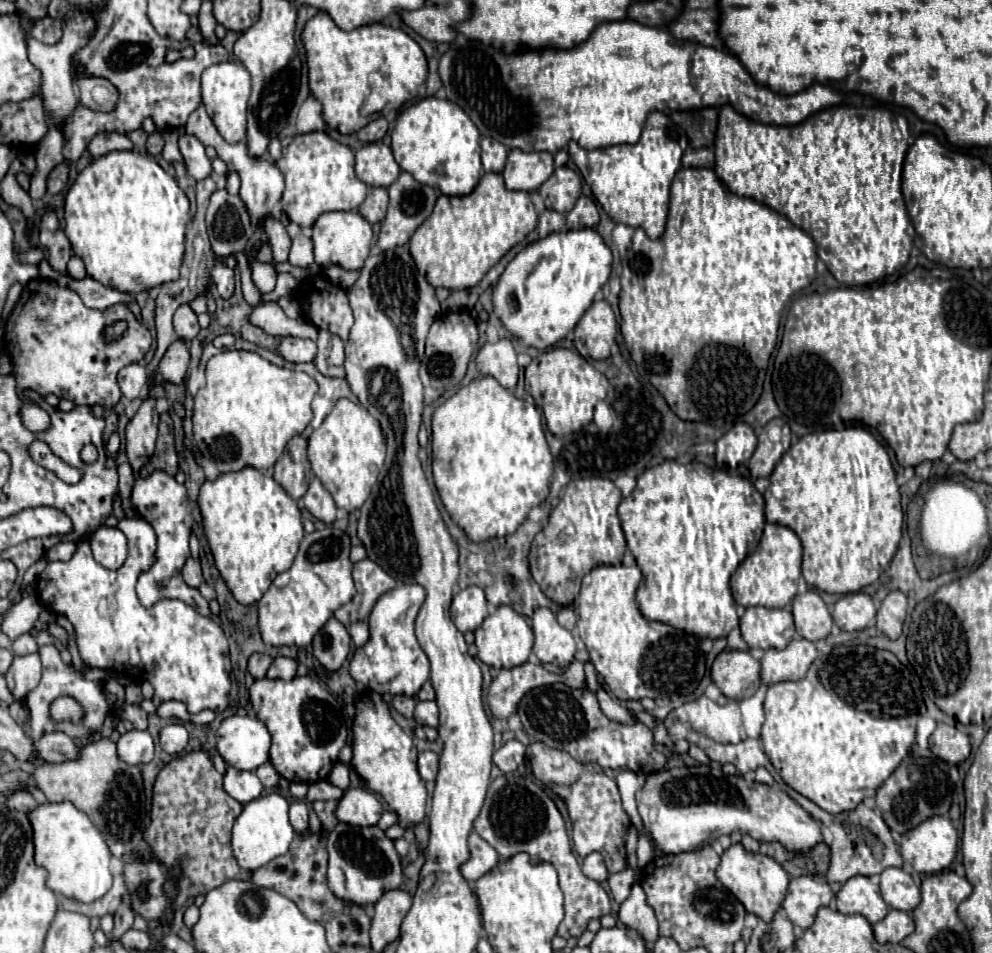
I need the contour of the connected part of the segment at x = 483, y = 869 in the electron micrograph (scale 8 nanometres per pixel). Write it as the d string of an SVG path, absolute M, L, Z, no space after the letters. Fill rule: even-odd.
M472 833L470 835L470 847L472 847L472 855L468 859L468 863L464 863L462 867L462 875L474 883L478 881L484 873L490 873L492 869L496 869L502 859L498 857L496 849L490 847L478 833Z

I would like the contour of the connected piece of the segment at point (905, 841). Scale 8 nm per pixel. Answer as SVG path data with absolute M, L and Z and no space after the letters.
M934 815L934 817L926 819L924 823L920 823L918 827L914 827L912 831L906 831L902 835L902 841L900 841L898 847L900 847L902 859L906 863L910 863L914 867L914 871L918 871L918 873L938 873L954 861L956 849L958 849L958 833L956 833L956 829L954 829L954 825L950 823L948 817Z

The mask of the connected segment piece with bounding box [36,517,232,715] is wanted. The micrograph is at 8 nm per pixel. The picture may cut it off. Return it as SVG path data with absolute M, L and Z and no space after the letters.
M126 517L118 523L118 529L122 529L122 533L128 537L128 559L120 569L110 571L102 567L92 557L88 541L82 541L78 543L76 553L72 555L70 561L56 561L46 565L46 569L36 581L36 593L40 597L40 603L48 611L68 617L68 621L74 625L76 645L88 669L112 671L134 683L148 681L154 687L154 697L152 697L154 705L160 705L170 699L178 699L184 701L188 711L194 715L204 709L212 709L214 713L224 711L228 705L232 669L230 669L228 641L224 637L222 627L216 625L212 619L202 617L180 599L160 599L152 607L144 607L138 601L136 583L138 577L144 571L148 571L156 561L156 533L148 521L126 519Z

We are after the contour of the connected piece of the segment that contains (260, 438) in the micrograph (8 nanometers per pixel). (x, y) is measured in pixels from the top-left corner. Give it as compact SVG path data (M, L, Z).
M222 351L218 355L214 355L208 365L206 365L206 385L202 389L198 389L198 393L194 395L194 417L192 417L192 425L194 425L194 441L196 441L196 447L200 449L202 457L208 459L208 461L214 461L216 467L222 471L222 473L232 473L232 471L240 471L244 467L254 467L258 471L266 471L270 467L274 467L274 463L280 459L280 453L286 449L286 443L294 437L294 435L300 435L306 425L310 423L312 419L312 409L310 409L310 403L314 399L318 391L318 385L312 377L308 377L306 373L298 373L298 371L290 371L290 369L284 369L284 367L276 367L272 365L270 361L262 359L258 353L248 353L248 351Z

